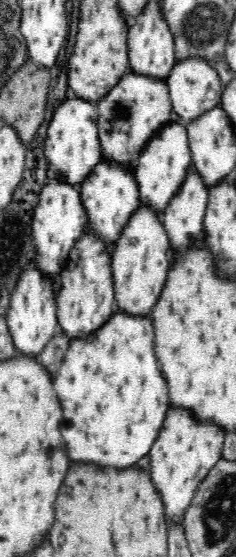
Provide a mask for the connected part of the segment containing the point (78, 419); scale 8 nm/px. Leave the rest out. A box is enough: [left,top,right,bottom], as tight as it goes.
[53,312,169,473]

